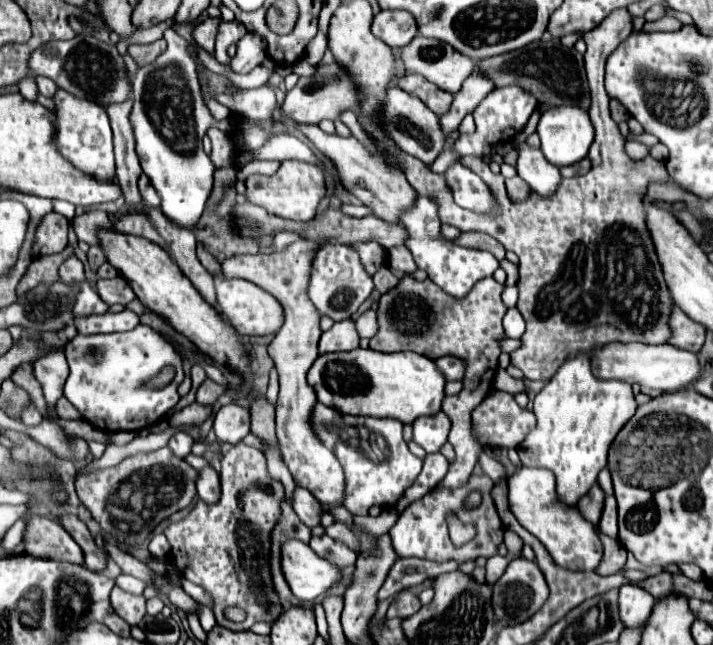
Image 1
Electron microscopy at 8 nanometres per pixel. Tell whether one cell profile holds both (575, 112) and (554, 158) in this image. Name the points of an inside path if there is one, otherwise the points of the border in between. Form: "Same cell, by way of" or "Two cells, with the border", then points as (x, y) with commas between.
Same cell, by way of (567, 136)

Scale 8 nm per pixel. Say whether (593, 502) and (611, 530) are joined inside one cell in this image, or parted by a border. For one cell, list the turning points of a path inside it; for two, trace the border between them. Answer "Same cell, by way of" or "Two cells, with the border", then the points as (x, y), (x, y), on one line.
Two cells, with the border (597, 526), (600, 522), (604, 510), (604, 501), (606, 495)

